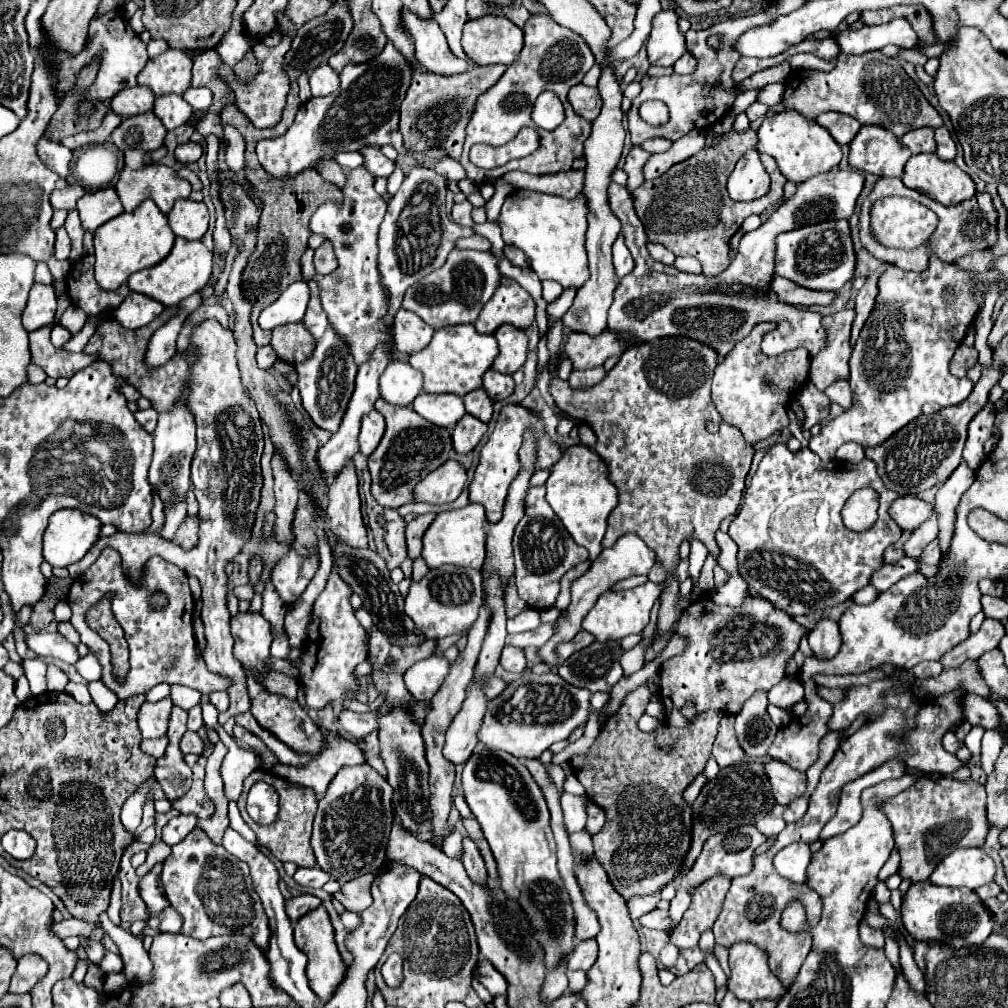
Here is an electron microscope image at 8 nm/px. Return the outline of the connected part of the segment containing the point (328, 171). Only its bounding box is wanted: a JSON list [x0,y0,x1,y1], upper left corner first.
[315,158,345,190]

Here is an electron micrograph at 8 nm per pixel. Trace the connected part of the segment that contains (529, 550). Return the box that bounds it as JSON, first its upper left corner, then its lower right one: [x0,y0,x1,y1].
[513,486,587,610]

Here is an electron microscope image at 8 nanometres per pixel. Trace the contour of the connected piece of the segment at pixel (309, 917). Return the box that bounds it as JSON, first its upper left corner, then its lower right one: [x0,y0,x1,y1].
[295,906,347,1002]

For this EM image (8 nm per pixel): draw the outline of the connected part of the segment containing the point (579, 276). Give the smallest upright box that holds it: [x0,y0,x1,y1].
[497,190,589,288]

